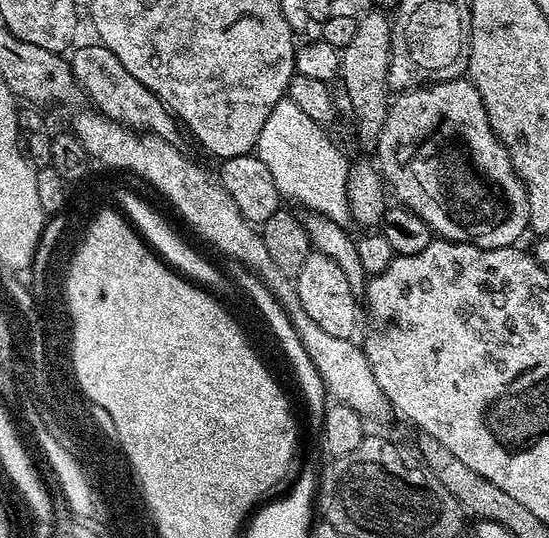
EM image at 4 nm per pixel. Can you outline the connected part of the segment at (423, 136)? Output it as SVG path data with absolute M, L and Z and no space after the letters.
M467 78L447 79L445 83L429 83L423 87L417 87L415 91L405 91L399 96L400 99L388 108L388 115L384 118L384 124L380 130L380 136L376 139L374 148L375 158L378 160L381 175L384 182L396 194L395 202L401 207L409 207L431 229L433 236L448 239L451 243L473 243L475 247L482 249L498 249L499 247L511 247L519 244L524 231L529 230L528 225L528 194L523 181L516 176L516 170L512 159L508 156L508 150L504 142L497 137L496 130L490 125L486 105L478 93L476 86Z

